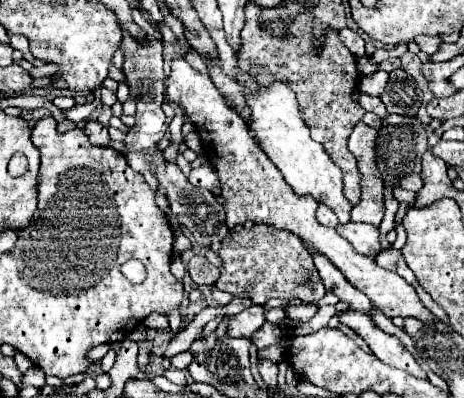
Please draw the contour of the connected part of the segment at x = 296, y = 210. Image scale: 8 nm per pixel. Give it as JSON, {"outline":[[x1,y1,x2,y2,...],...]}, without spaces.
{"outline":[[175,57,171,61,171,73,167,77,167,101,179,105,185,111,185,115,195,123,205,155,221,179,221,195,225,197,227,225,231,229,237,223,253,221,275,229,291,231,307,247,313,247,317,253,325,255,355,289,363,291,371,299,375,309,383,311,383,315,415,317,423,323,435,321,433,313,425,309,419,301,413,285,409,285,395,271,379,267,375,259,359,255,357,251,353,251,351,243,337,233,337,229,325,227,317,221,315,213,319,203,311,195,293,193,293,189,285,183,281,171,269,161,269,157,257,147,257,143,253,143,249,127,245,127,245,121,237,117,237,113,225,103,223,95,217,91,211,77,195,71,183,57]]}

